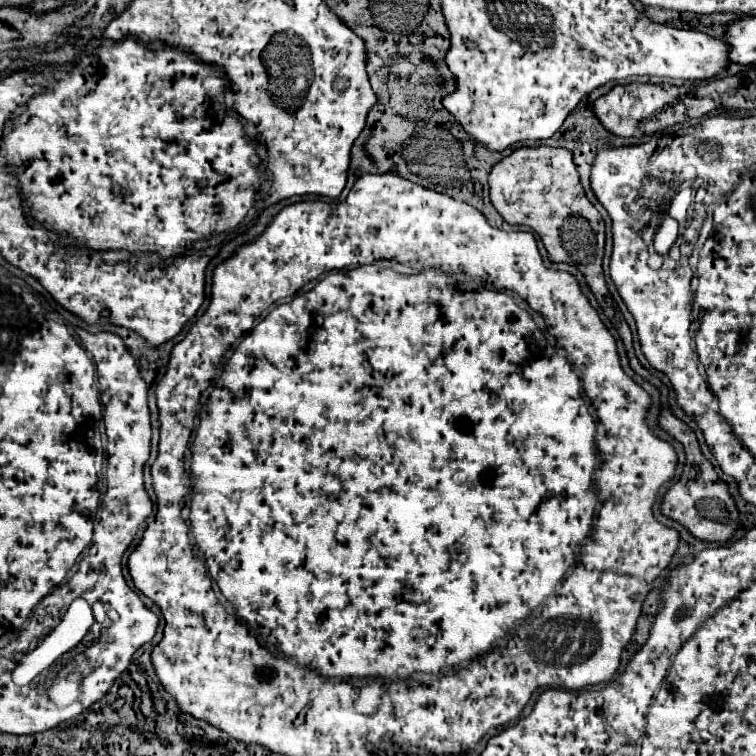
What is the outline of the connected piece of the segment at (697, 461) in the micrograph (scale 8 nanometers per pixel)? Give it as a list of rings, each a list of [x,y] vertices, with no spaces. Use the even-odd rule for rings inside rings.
[[[661,406],[661,418],[659,420],[661,420],[661,426],[669,434],[673,434],[685,446],[685,452],[687,452],[687,462],[685,462],[683,474],[681,474],[679,482],[675,482],[669,488],[669,492],[665,494],[663,504],[661,504],[661,512],[665,516],[673,518],[675,522],[683,524],[699,540],[717,542],[717,544],[727,542],[739,530],[739,510],[737,510],[737,504],[733,502],[733,496],[729,492],[727,482],[719,480],[713,464],[701,454],[695,432],[683,420],[679,420],[671,412],[671,408]]]

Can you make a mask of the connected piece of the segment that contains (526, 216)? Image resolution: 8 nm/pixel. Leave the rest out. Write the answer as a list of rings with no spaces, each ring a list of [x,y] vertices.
[[[523,146],[493,166],[489,174],[491,202],[507,224],[533,228],[553,262],[577,264],[581,272],[603,272],[605,222],[587,200],[573,164],[572,152],[551,146]]]

